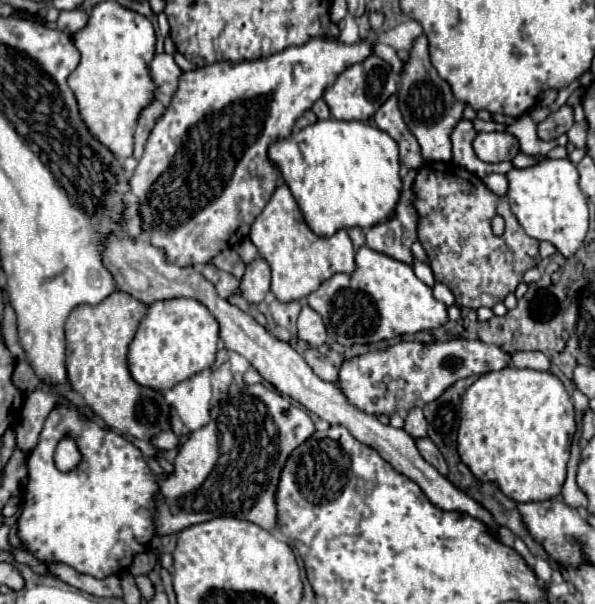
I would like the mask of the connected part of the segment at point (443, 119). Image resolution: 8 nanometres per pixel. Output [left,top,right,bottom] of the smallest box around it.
[397,36,465,162]

